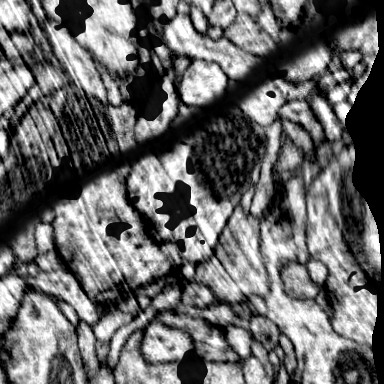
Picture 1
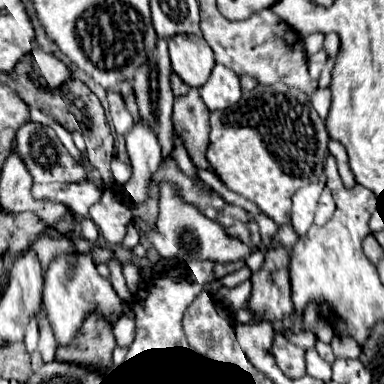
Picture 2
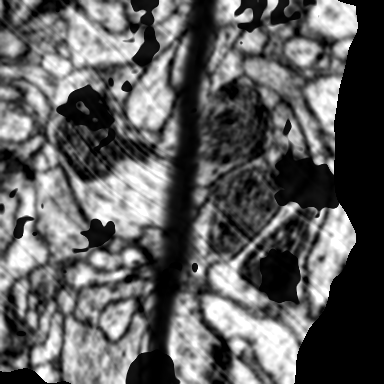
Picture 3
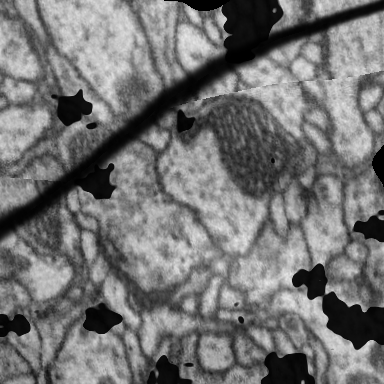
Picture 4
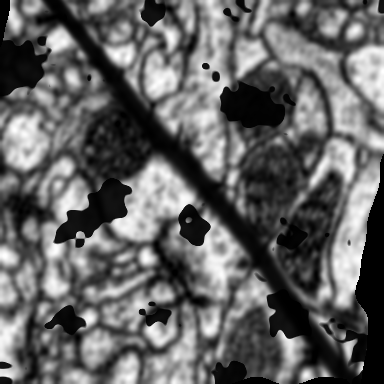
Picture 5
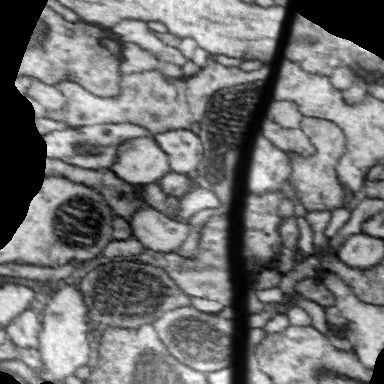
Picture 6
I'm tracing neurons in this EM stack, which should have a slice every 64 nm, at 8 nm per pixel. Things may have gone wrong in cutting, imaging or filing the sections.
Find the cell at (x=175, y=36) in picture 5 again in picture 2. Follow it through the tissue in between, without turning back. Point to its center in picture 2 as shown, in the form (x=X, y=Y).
(x=190, y=59)

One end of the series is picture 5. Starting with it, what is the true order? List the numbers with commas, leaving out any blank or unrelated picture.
5, 3, 1, 4, 6, 2

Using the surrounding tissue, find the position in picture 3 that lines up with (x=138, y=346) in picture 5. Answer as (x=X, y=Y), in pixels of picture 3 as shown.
(x=96, y=337)

